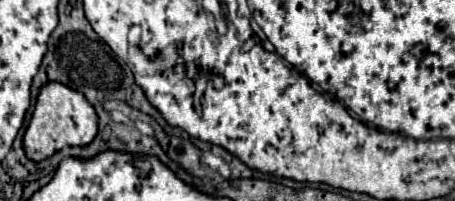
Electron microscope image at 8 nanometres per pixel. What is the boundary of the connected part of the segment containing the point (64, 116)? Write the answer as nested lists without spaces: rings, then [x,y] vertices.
[[[45,84],[39,92],[37,106],[31,118],[31,124],[23,136],[23,148],[27,158],[41,162],[65,146],[87,146],[93,142],[97,134],[97,114],[93,106],[81,96],[81,92],[73,92],[65,88],[65,84]]]

